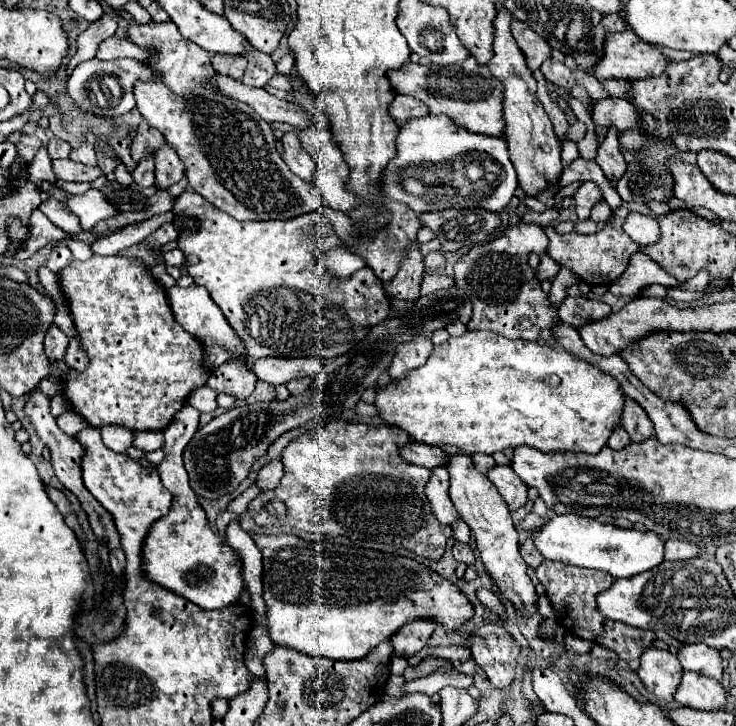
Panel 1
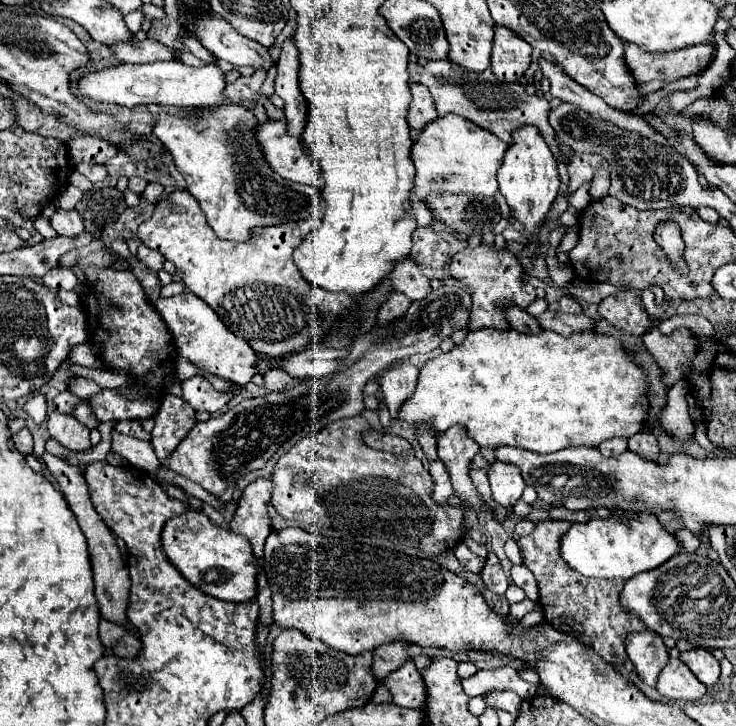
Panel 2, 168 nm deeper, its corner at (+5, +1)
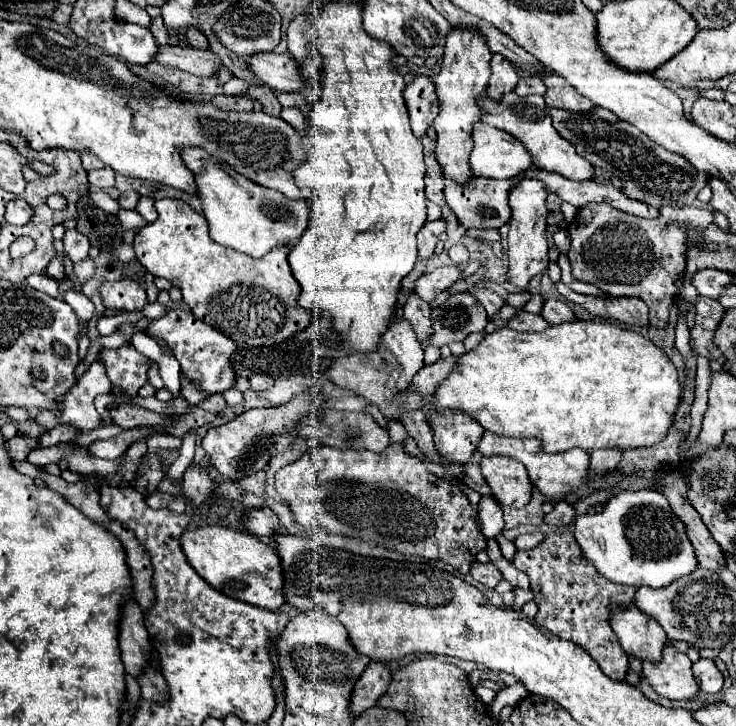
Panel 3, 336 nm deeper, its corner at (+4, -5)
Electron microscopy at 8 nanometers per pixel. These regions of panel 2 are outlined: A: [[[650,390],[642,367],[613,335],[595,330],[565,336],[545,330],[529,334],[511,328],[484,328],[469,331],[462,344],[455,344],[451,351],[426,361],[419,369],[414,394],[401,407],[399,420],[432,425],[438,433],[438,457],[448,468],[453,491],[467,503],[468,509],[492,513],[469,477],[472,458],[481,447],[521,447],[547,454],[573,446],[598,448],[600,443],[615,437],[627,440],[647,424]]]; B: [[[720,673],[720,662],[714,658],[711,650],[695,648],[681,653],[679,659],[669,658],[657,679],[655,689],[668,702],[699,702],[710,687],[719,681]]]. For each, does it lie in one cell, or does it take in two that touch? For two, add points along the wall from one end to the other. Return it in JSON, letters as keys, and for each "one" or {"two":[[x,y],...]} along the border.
{"A":{"two":[[438,433],[452,424],[459,423],[480,447]]},"B":{"two":[[680,657],[680,660],[708,689]]}}

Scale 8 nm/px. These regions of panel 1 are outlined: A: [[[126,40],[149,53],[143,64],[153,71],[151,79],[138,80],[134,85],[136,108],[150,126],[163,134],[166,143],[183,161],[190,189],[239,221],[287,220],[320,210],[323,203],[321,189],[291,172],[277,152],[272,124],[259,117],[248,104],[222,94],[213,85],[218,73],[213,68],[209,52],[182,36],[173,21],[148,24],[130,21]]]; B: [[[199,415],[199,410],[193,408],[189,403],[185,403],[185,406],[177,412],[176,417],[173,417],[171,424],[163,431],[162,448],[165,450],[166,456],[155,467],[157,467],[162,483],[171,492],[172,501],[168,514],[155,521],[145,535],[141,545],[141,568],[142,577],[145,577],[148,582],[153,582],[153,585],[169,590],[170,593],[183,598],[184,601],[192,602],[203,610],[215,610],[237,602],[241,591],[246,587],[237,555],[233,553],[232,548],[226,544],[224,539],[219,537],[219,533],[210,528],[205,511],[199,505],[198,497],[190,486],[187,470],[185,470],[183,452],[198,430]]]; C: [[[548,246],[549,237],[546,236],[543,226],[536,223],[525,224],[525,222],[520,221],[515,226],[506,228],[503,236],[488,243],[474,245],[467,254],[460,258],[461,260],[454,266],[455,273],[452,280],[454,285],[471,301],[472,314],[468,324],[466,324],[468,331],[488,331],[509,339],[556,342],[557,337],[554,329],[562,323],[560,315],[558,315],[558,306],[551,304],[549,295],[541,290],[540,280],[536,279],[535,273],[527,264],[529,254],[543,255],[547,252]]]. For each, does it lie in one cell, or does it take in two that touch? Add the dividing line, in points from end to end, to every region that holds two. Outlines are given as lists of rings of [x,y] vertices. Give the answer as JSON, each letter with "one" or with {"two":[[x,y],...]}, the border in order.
{"A":"one","B":"one","C":"one"}

